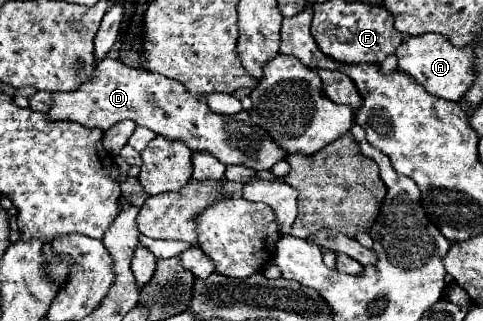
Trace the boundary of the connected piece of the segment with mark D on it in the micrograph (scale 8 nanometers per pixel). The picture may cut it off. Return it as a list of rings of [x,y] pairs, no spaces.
[[[111,57],[99,61],[95,79],[83,83],[79,91],[53,95],[49,119],[77,121],[87,127],[99,127],[101,131],[107,131],[117,121],[133,119],[137,125],[149,127],[161,137],[185,143],[195,153],[213,155],[223,165],[245,165],[257,171],[271,169],[279,159],[285,157],[283,149],[279,149],[271,137],[251,121],[247,111],[217,115],[203,99],[193,97],[179,81],[147,69],[133,69]]]

